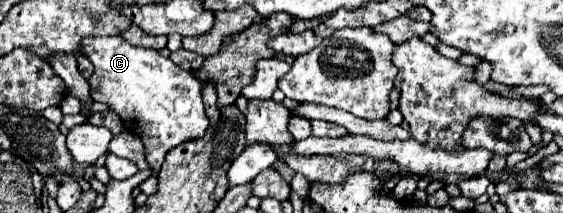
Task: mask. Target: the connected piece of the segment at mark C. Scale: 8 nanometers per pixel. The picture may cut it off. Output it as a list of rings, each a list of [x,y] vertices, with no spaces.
[[[106,36],[106,38],[86,38],[82,40],[82,56],[86,56],[94,64],[94,74],[90,76],[90,96],[94,102],[108,104],[120,118],[128,118],[128,128],[142,138],[146,146],[146,162],[156,174],[164,162],[164,156],[174,146],[188,142],[192,138],[202,138],[208,128],[208,116],[202,104],[202,84],[194,80],[194,74],[176,66],[170,58],[164,58],[158,50],[138,48],[126,42],[122,36]]]

